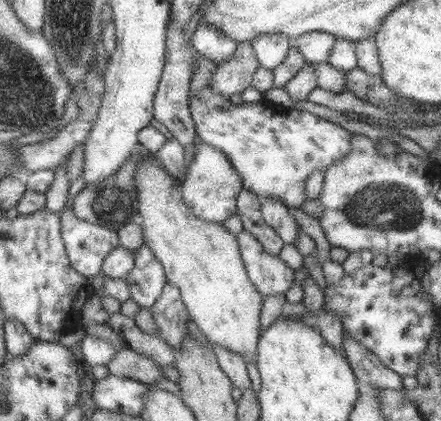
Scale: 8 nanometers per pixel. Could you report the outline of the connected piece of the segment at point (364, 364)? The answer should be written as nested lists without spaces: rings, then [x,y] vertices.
[[[350,335],[343,338],[344,350],[352,366],[352,370],[359,381],[379,388],[403,390],[403,376],[393,370],[387,369],[379,358],[372,354],[373,350],[367,349],[356,342]]]

